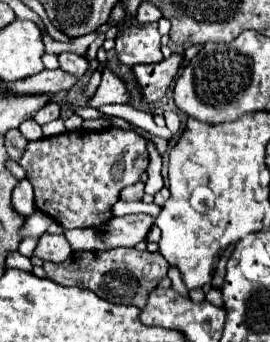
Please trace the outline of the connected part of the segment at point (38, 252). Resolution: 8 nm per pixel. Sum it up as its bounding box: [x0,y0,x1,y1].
[34,234,72,262]

